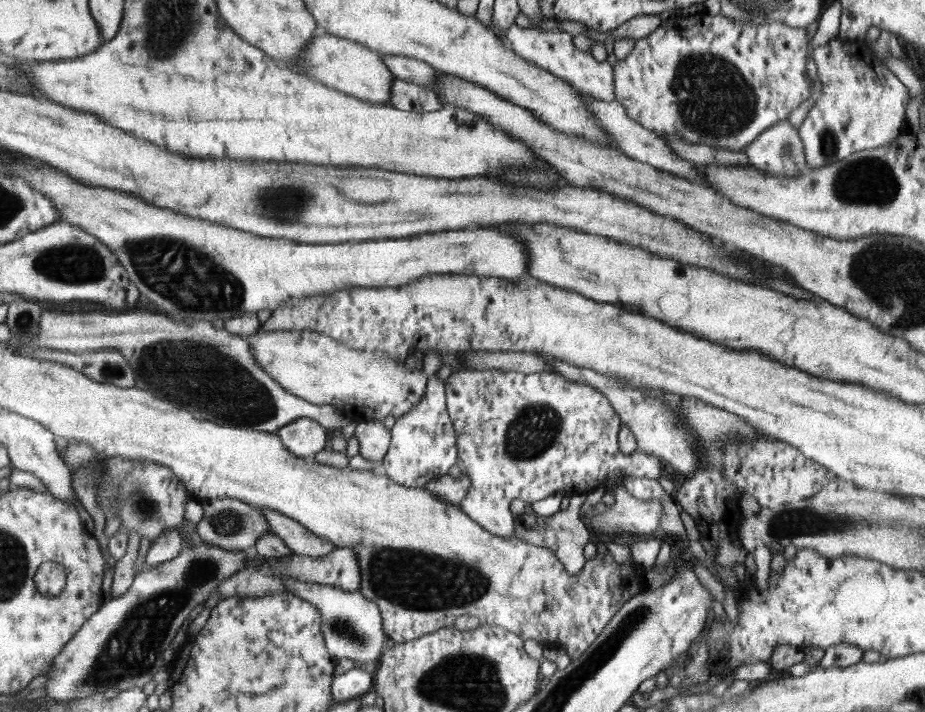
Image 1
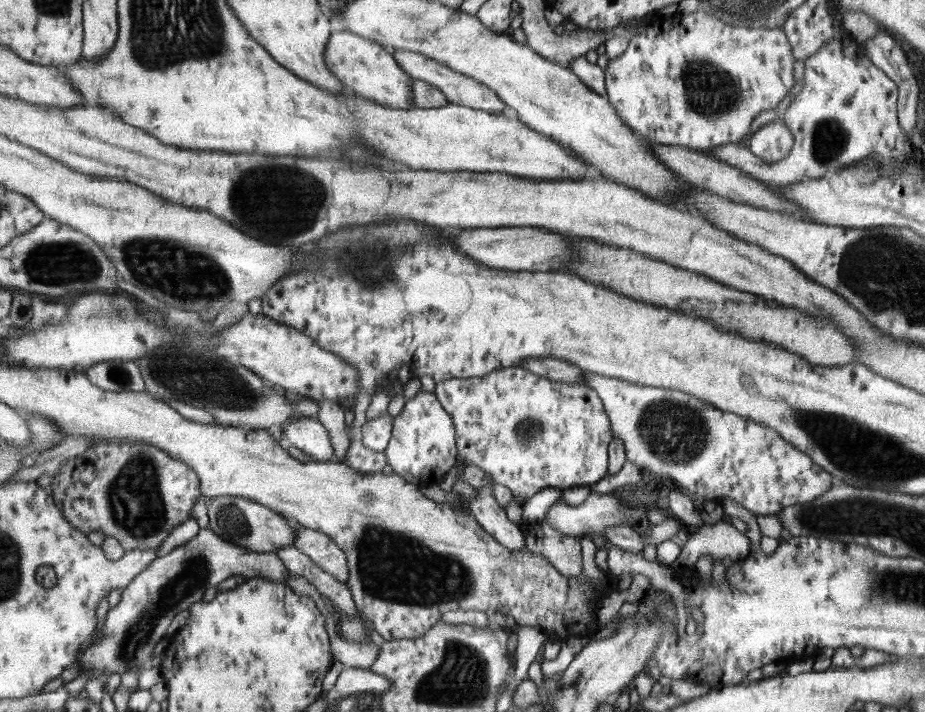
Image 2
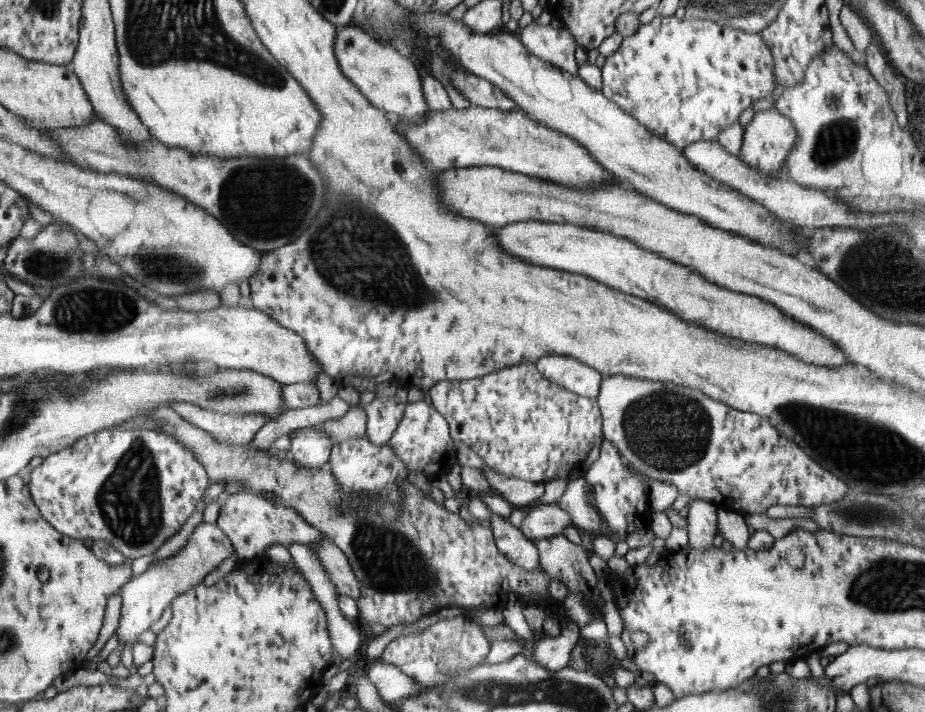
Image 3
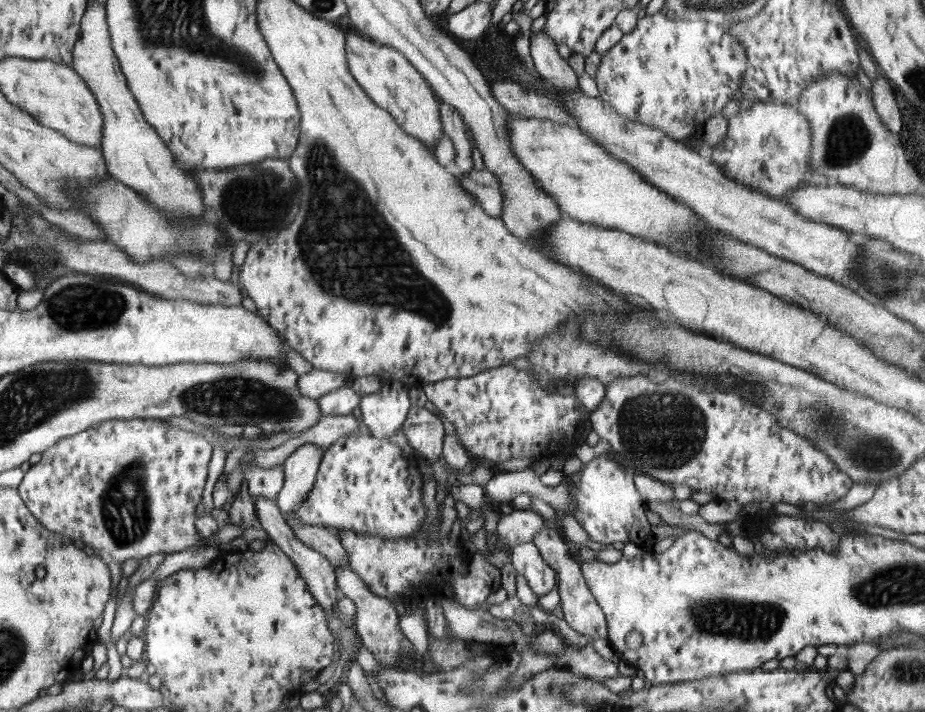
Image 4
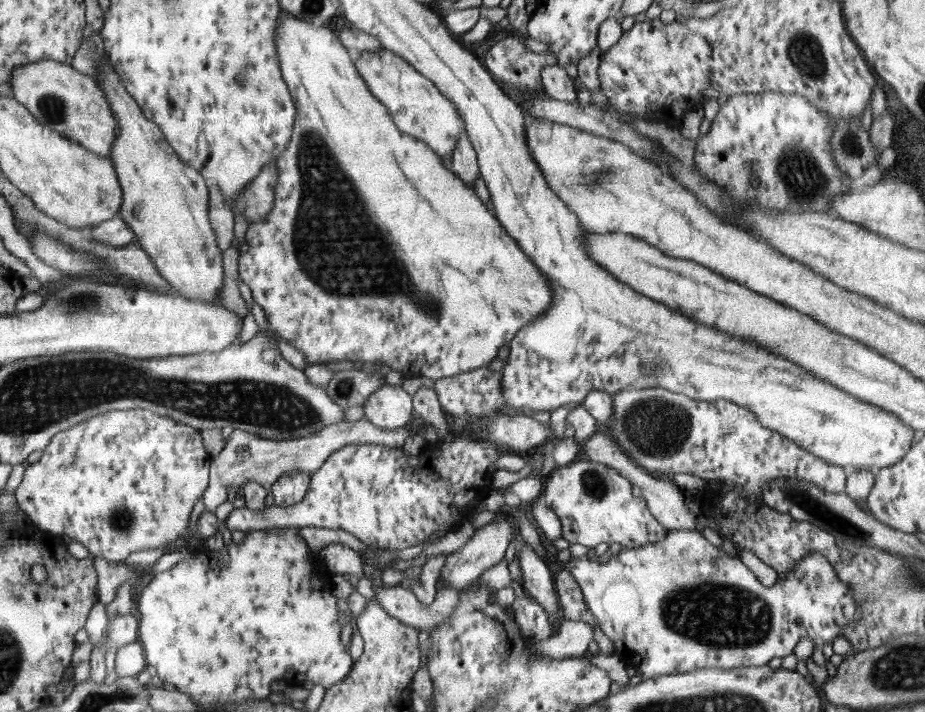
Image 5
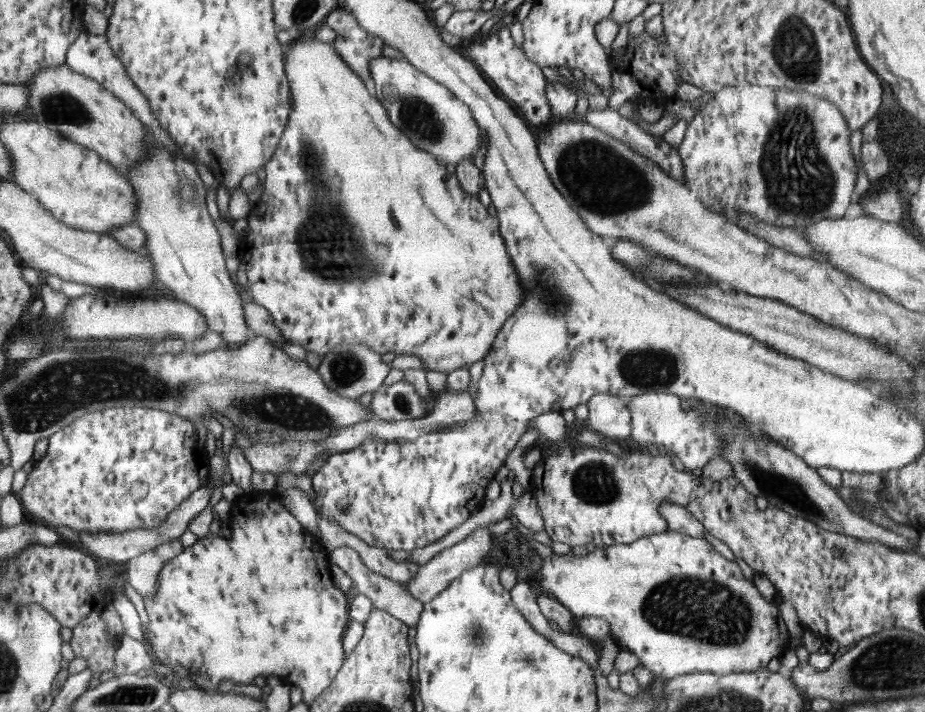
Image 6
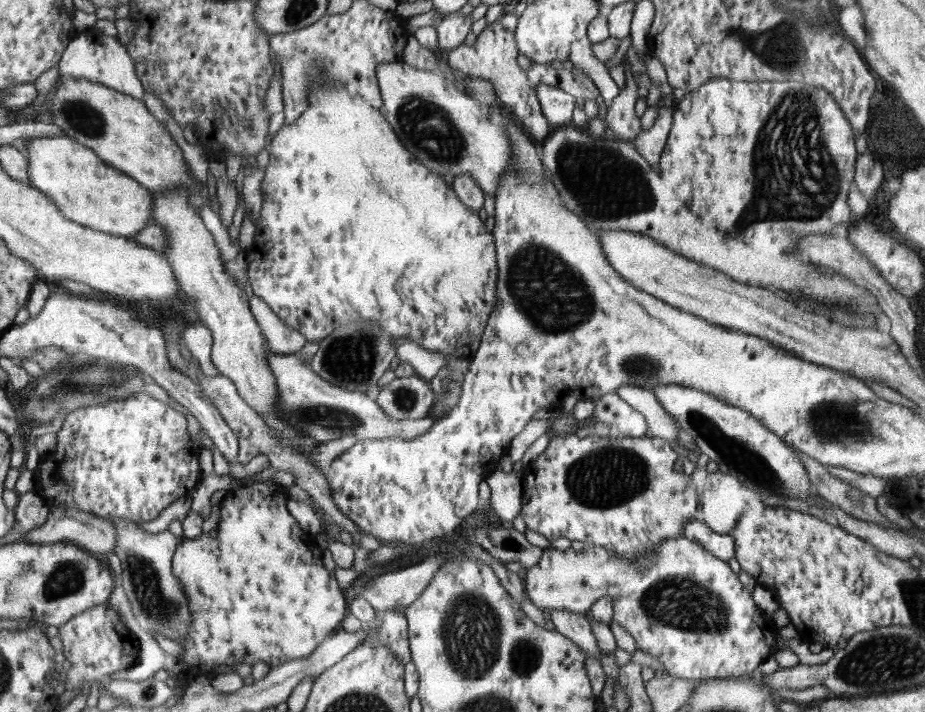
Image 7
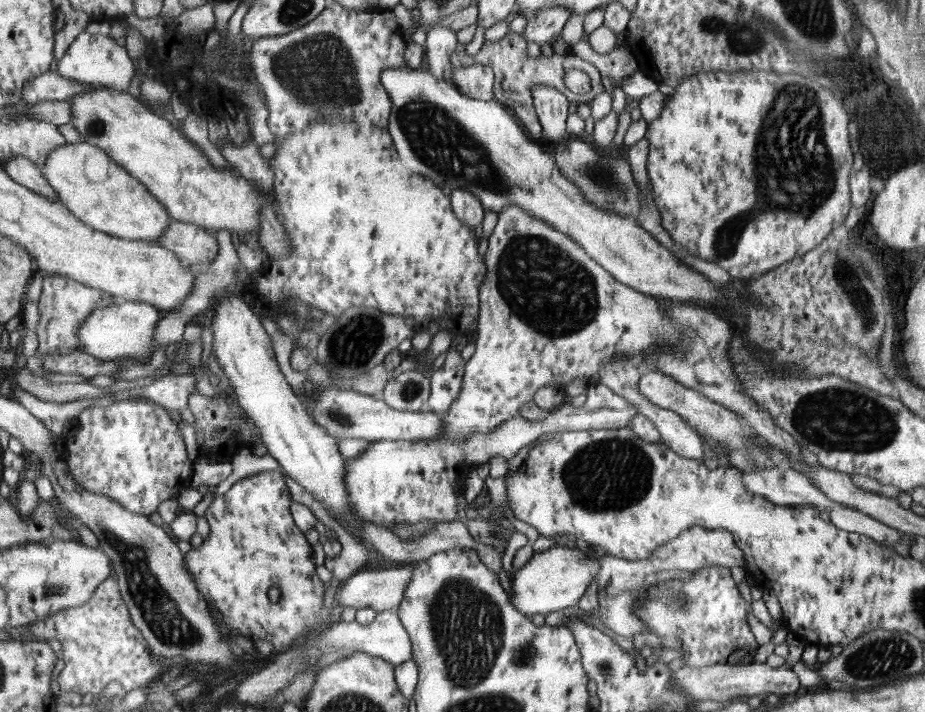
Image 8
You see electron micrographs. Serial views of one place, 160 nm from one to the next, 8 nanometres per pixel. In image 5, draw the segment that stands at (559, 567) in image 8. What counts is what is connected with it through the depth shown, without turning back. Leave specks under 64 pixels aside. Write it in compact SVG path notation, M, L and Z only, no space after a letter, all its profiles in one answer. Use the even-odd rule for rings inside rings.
M674 530L667 531L664 539L660 542L649 542L636 548L622 548L618 554L611 555L608 562L591 560L588 557L571 558L565 563L565 568L573 574L578 586L582 589L586 606L597 618L599 627L613 642L613 654L616 654L626 667L634 667L644 679L662 675L688 673L707 667L718 669L750 668L768 665L772 658L784 658L794 652L794 647L800 638L809 638L816 642L817 646L831 643L842 636L843 630L861 618L861 610L854 600L849 586L840 580L835 574L835 568L820 553L812 553L801 558L786 578L777 579L771 587L764 586L758 577L739 559L728 555L721 547L714 546L699 531Z

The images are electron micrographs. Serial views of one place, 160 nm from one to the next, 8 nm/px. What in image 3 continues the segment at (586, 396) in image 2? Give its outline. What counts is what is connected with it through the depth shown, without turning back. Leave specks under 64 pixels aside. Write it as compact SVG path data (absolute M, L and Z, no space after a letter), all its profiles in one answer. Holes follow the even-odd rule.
M535 363L509 366L470 380L440 381L429 390L429 395L433 408L448 422L450 437L468 444L487 467L496 472L528 482L578 480L600 458L604 420L597 398L588 398L557 386L538 372ZM492 513L488 519L486 524L493 530L498 550L501 550L510 562L527 571L537 570L540 567L536 545L526 538L519 528L514 528L506 518L496 513Z

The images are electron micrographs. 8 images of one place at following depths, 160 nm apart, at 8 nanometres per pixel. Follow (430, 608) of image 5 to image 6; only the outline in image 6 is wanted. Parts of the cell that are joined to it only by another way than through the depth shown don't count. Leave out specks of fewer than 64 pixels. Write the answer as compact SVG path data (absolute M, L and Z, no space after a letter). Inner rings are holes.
M341 546L329 551L327 558L330 565L336 564L338 568L341 568L350 576L356 592L367 596L372 601L374 608L389 611L391 615L394 615L394 618L401 619L408 626L416 626L419 623L420 615L423 611L423 602L420 602L420 599L414 598L401 583L372 572L362 562L356 549Z

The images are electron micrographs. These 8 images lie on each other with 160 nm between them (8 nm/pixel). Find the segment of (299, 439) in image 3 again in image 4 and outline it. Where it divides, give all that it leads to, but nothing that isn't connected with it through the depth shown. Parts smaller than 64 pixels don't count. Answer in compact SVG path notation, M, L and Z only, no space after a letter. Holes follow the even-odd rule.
M306 443L286 459L283 465L285 476L275 502L284 514L292 510L296 502L304 502L309 496L324 454L318 445Z

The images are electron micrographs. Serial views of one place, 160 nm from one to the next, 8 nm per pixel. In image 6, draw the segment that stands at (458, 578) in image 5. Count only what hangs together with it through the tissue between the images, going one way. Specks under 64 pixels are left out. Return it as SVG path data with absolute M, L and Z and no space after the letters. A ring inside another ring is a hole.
M476 528L476 530L462 542L451 546L449 549L445 548L426 564L419 565L417 575L411 578L407 584L404 584L408 592L414 598L420 599L420 602L423 603L434 600L434 598L440 594L440 591L446 590L449 583L463 573L463 570L468 570L469 568L483 564L482 560L494 550L492 534L495 532L495 529L499 528Z

